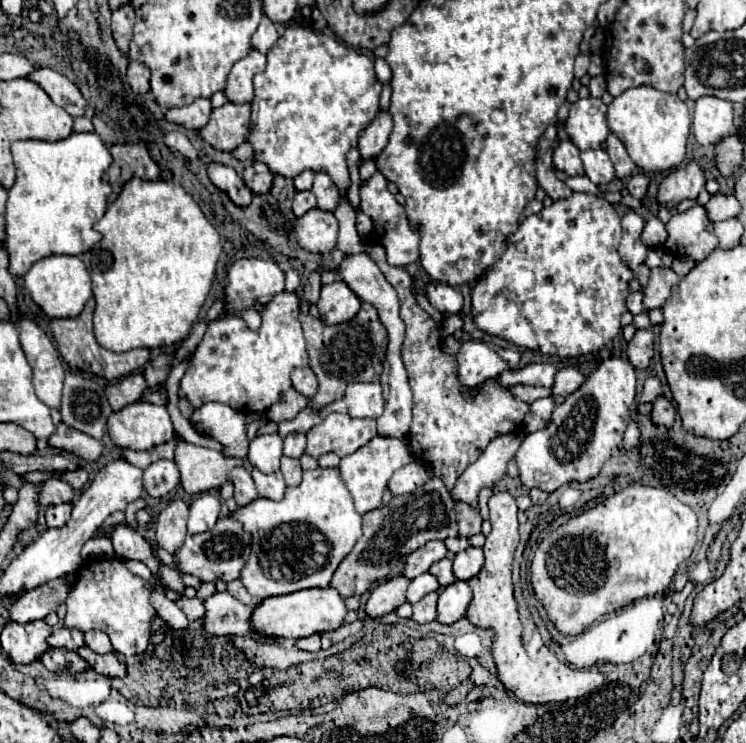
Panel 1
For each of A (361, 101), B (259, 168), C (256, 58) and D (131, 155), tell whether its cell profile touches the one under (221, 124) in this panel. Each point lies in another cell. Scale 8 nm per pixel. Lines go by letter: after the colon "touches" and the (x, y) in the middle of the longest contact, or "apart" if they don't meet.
A: touches (251, 121)
B: apart
C: touches (238, 103)
D: apart

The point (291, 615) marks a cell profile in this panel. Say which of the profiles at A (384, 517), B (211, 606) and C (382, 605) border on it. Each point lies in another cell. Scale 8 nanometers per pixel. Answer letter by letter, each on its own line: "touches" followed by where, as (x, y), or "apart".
A: touches (337, 590)
B: touches (257, 631)
C: apart

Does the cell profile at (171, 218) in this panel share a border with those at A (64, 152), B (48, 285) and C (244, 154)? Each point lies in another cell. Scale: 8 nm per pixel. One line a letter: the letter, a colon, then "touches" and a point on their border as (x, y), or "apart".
A: touches (96, 231)
B: touches (89, 274)
C: apart

